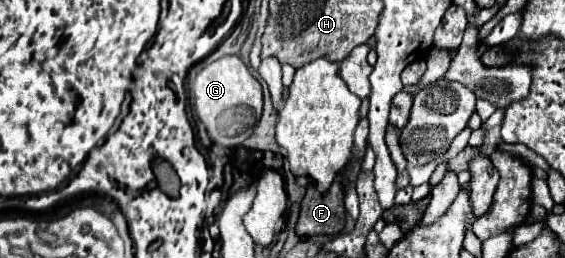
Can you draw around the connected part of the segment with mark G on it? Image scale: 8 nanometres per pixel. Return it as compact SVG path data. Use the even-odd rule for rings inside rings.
M223 56L217 62L205 66L195 78L195 110L199 120L207 126L207 132L215 144L223 146L241 146L255 130L255 124L263 112L263 94L261 84L251 76L247 64L241 56ZM247 98L259 98L259 108L247 106ZM239 100L245 106L237 106Z

